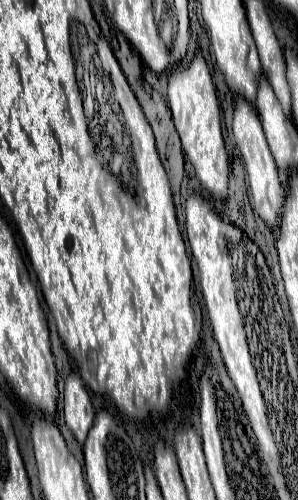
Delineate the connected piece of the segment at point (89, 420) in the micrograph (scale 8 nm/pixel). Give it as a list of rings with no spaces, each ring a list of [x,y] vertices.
[[[70,373],[64,387],[64,415],[66,425],[74,433],[80,445],[84,445],[84,439],[88,437],[88,431],[94,423],[94,407],[90,403],[88,391],[84,387],[84,381],[80,373]]]

